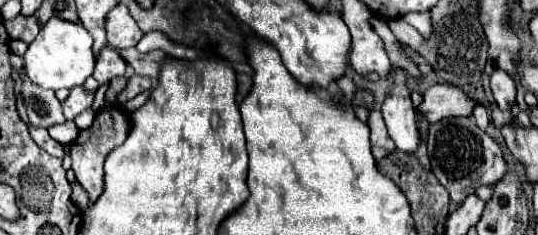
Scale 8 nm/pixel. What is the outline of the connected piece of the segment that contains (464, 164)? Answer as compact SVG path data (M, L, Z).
M472 117L444 119L436 125L430 125L426 145L434 175L446 187L450 199L456 203L462 203L480 185L494 185L506 175L506 161L502 157L502 151L496 149L496 143L488 137L488 133L476 127L476 121Z

